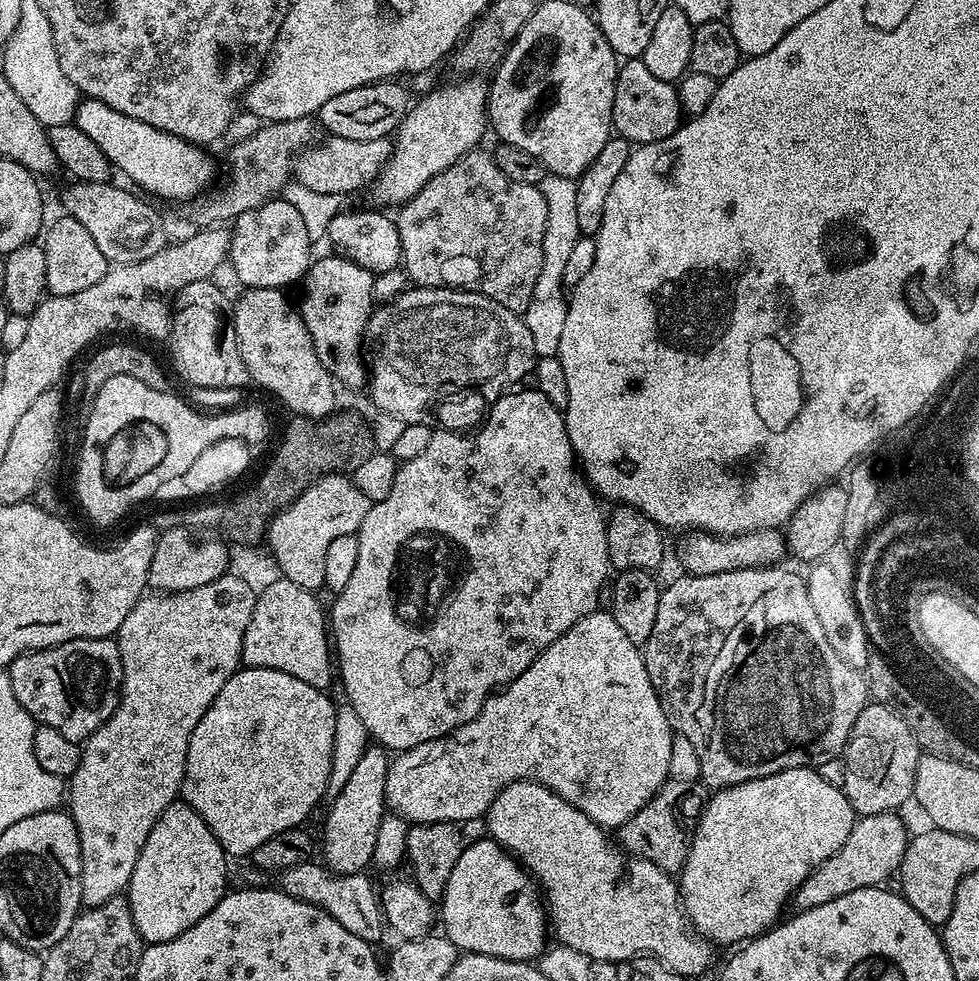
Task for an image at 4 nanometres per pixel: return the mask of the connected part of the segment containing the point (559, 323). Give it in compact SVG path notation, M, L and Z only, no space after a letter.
M545 174L539 184L542 198L546 198L546 234L542 234L542 270L538 270L538 282L534 282L534 294L530 306L522 314L530 338L534 338L537 357L559 356L562 346L562 329L566 326L568 296L563 282L566 262L581 238L578 230L578 190L576 180L566 176Z

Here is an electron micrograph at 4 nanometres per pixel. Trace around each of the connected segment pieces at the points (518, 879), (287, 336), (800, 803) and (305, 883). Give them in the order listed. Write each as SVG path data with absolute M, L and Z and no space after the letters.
M491 838L483 839L465 846L458 862L454 862L450 882L446 882L446 890L438 901L438 916L444 919L443 935L461 953L477 952L507 960L535 961L545 951L544 935L550 932L538 885L511 852Z
M249 288L241 291L240 301L234 304L234 329L241 356L251 383L273 392L286 407L296 416L306 416L310 420L322 420L337 411L337 385L331 374L322 366L318 354L312 345L310 334L304 325L304 317L294 305L288 301L288 292L278 288Z
M815 768L782 770L778 774L770 774L766 778L754 778L750 782L742 782L711 793L712 797L709 798L708 805L705 806L704 813L701 814L700 821L696 824L696 832L694 828L691 833L684 869L678 874L678 887L684 914L697 936L704 937L705 940L716 946L719 946L719 944L740 946L767 932L781 919L782 913L780 911L783 910L784 903L787 900L789 903L795 897L796 892L802 886L802 882L806 882L808 875L822 862L826 862L826 858L830 858L830 854L834 854L838 850L838 846L842 846L842 842L846 842L846 838L850 838L850 830L858 817L853 812L843 791L837 785L835 788L826 777L819 776L820 774Z
M307 860L280 872L276 878L276 886L280 892L298 898L299 901L317 905L337 919L350 934L356 934L358 938L371 944L378 943L386 923L379 895L366 874L337 874L321 863L312 863L313 861Z

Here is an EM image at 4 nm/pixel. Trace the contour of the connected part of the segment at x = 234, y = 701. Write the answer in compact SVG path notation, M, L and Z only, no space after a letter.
M244 666L228 679L226 686L222 686L222 690L218 690L218 698L214 698L214 702L208 707L206 714L202 714L198 726L194 726L194 734L190 734L188 743L180 796L183 803L189 804L198 814L198 818L202 818L202 822L206 822L206 826L210 826L214 838L218 838L218 842L229 857L251 857L252 852L258 850L258 846L262 846L262 842L266 842L266 838L272 838L274 834L282 834L282 830L301 827L305 823L304 819L319 806L320 799L325 799L330 782L330 762L334 754L334 718L337 709L337 705L332 704L328 695L327 691L310 686L306 682L302 682L302 678L294 678L282 670Z

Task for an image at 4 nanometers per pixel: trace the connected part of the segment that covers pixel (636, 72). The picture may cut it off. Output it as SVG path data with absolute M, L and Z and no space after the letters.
M628 58L619 65L612 111L615 135L624 137L636 146L664 140L676 132L676 112L678 113L678 100L671 83L654 78L640 58Z

